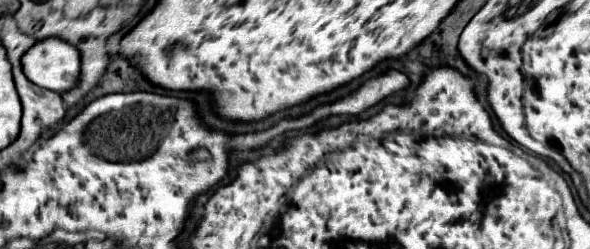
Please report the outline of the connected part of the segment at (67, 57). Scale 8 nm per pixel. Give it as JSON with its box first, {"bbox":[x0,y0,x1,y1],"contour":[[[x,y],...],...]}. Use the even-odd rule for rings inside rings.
{"bbox":[22,38,80,94],"contour":[[[58,38],[36,42],[24,54],[22,64],[28,80],[60,94],[72,90],[80,80],[80,50]]]}

